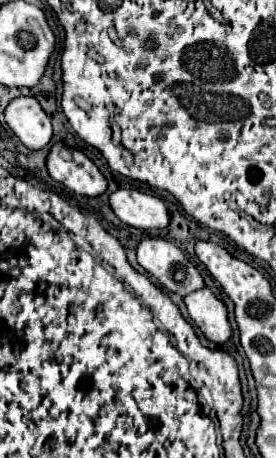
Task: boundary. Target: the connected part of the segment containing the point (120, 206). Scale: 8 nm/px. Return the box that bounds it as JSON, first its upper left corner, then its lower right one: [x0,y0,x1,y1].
[109,188,169,228]

